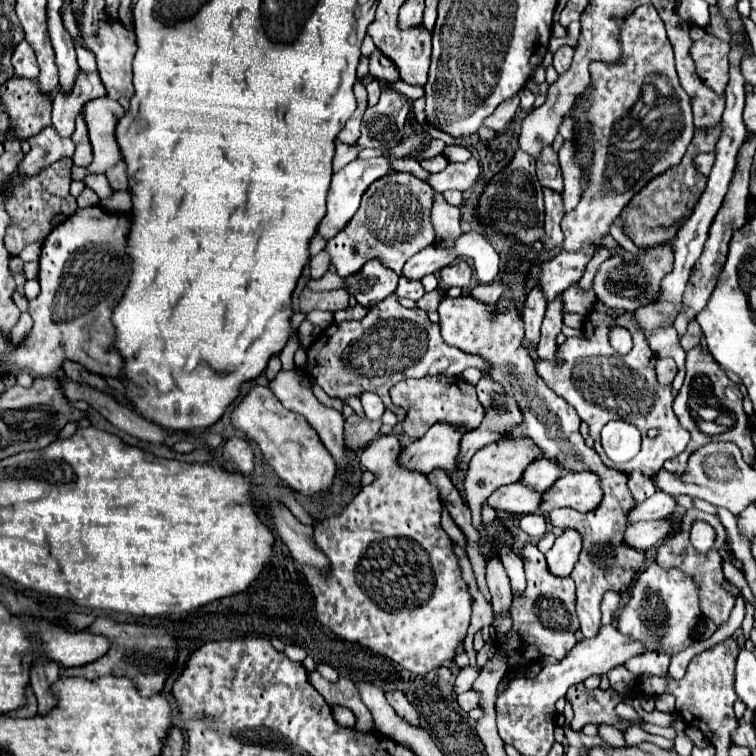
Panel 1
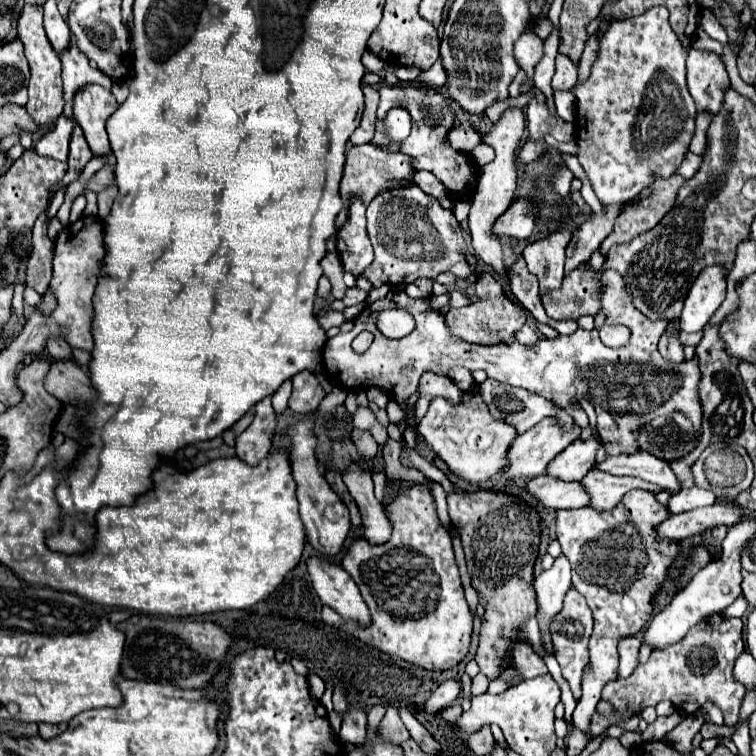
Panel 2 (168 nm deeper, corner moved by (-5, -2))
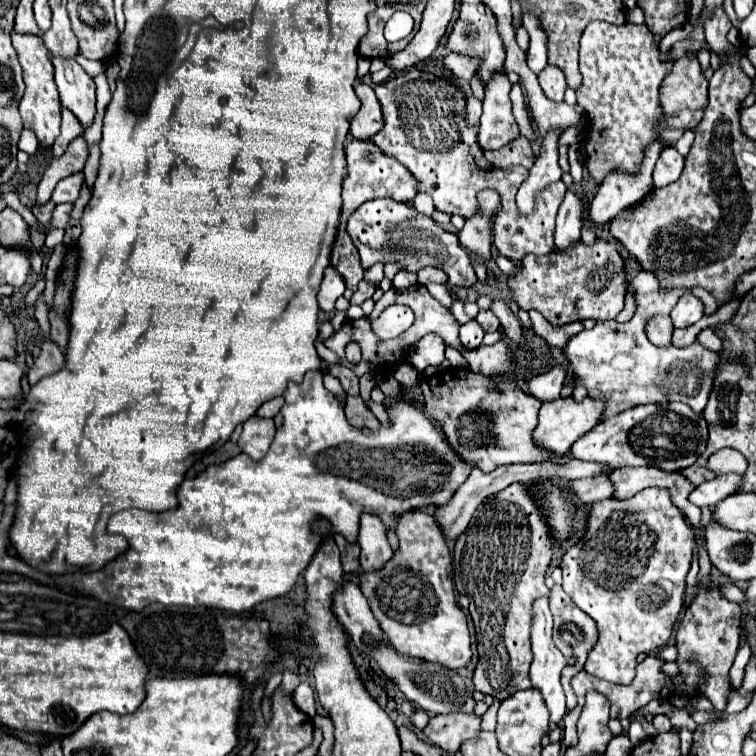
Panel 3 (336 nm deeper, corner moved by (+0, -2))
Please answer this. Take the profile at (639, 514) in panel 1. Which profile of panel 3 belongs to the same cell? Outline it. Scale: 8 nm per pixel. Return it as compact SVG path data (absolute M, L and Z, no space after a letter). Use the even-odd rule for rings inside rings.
M726 474L722 478L714 478L710 482L700 484L698 488L694 488L688 496L688 500L700 508L704 506L714 506L716 502L724 500L726 496L730 496L742 482L742 476L736 474Z

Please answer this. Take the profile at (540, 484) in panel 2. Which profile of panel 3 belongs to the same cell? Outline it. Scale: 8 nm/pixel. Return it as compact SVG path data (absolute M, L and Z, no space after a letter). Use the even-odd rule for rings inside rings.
M594 476L594 478L584 478L584 480L574 480L568 488L568 492L578 498L580 504L592 504L604 498L610 498L614 488L608 480L608 476Z

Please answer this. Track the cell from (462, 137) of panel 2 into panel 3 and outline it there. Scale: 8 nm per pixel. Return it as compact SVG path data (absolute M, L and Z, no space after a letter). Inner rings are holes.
M470 96L466 100L466 122L468 122L468 126L476 126L478 120L480 120L480 100Z

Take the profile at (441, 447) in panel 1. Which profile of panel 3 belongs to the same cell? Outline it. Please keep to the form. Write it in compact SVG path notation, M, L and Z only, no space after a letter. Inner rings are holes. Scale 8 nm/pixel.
M448 368L422 380L420 390L426 414L440 426L454 452L466 462L474 462L478 470L492 472L506 464L554 460L552 452L532 442L532 430L542 404L528 396L514 380L490 380L466 368Z

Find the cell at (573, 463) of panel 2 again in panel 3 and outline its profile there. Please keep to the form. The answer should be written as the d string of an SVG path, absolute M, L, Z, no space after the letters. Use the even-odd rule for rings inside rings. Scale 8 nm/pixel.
M682 402L644 404L644 406L624 410L616 416L606 418L600 424L596 424L596 428L592 428L592 432L586 432L580 440L576 440L576 444L572 444L570 456L576 460L584 460L584 462L600 462L600 464L606 464L612 468L656 466L656 468L666 470L666 472L676 472L676 470L682 470L682 468L692 466L696 462L696 458L706 448L706 440L708 440L706 420L700 414L692 412L692 408L688 404L682 404Z

